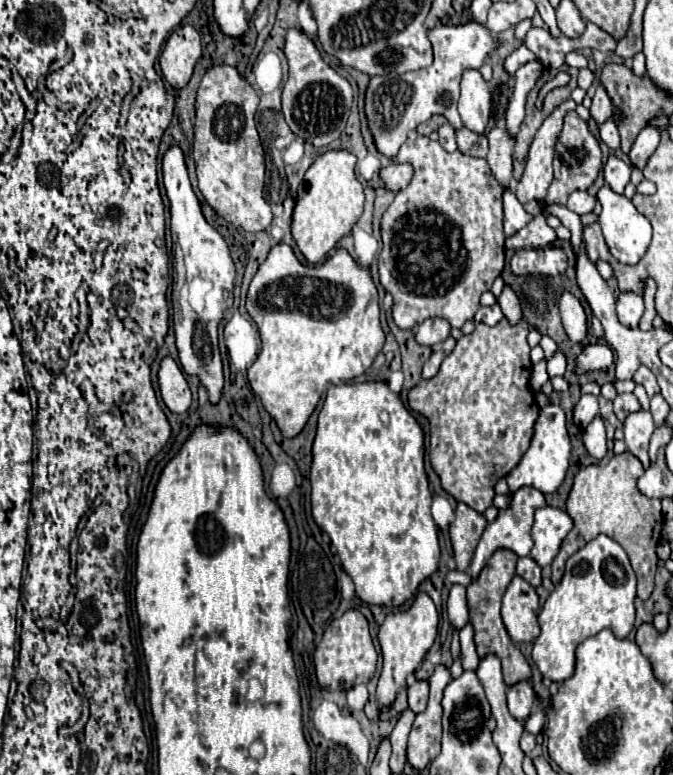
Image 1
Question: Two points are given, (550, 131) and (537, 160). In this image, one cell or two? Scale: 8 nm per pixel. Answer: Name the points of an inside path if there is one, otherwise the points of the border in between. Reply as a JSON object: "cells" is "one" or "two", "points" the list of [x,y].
{"cells":"one","points":[[542,146]]}

